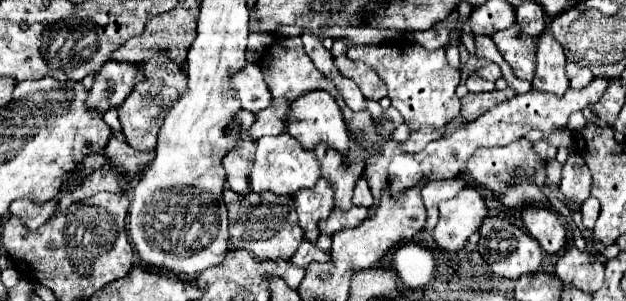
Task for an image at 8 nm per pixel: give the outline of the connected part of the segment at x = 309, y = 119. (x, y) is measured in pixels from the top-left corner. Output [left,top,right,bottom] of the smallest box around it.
[285,90,349,154]

